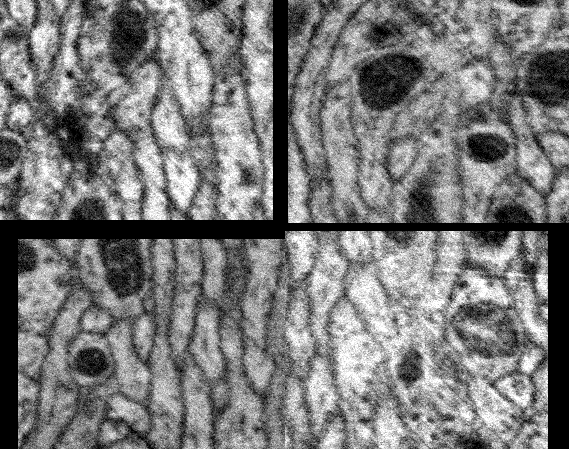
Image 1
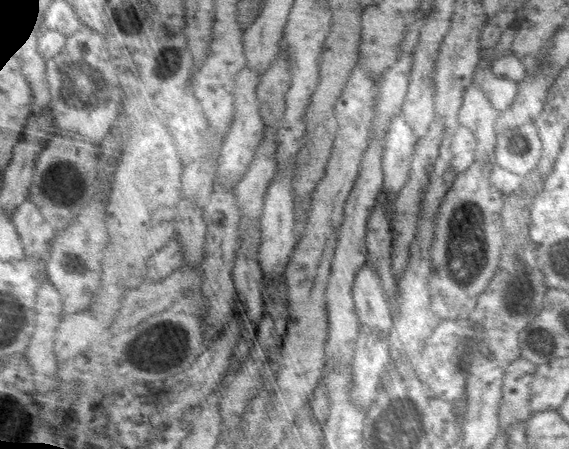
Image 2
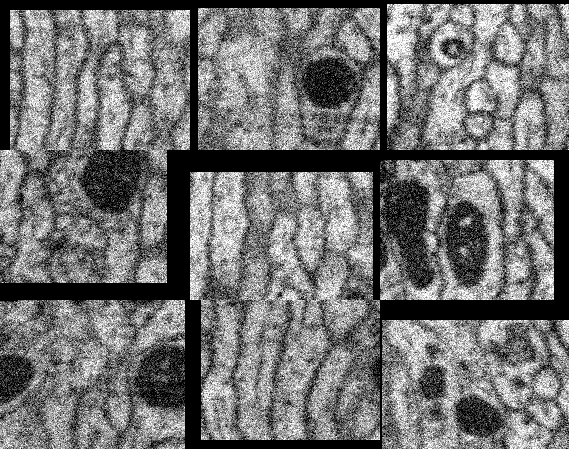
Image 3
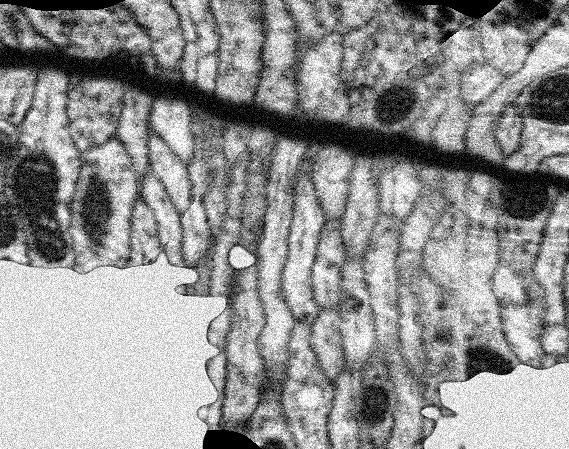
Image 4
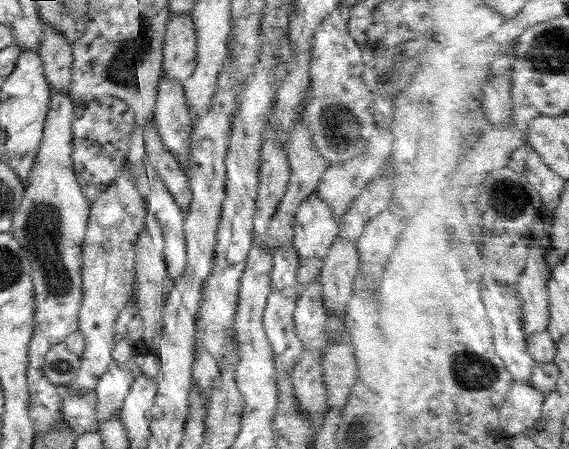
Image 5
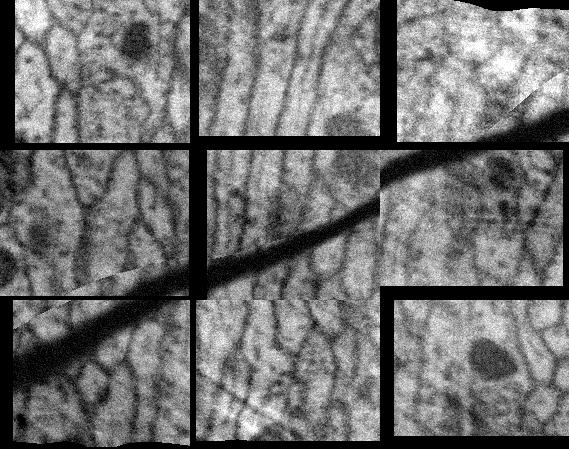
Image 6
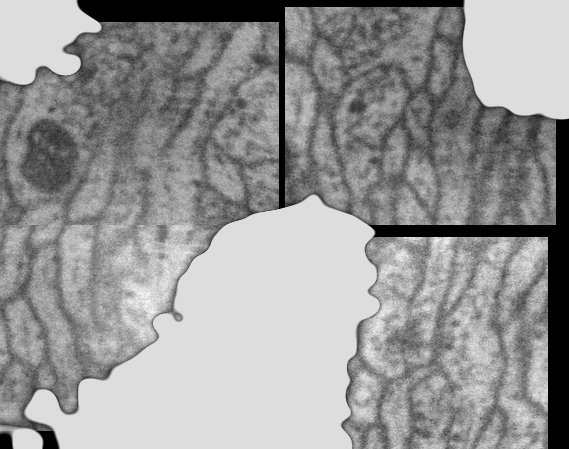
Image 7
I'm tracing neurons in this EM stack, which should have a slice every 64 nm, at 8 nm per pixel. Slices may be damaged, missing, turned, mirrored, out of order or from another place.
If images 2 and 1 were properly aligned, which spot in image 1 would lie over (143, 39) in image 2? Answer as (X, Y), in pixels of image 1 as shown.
(436, 387)

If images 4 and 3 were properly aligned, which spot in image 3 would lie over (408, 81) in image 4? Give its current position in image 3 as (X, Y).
(19, 355)

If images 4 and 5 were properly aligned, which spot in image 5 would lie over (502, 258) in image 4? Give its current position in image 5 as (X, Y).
(488, 262)

